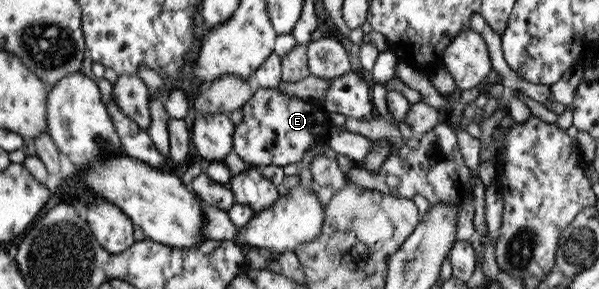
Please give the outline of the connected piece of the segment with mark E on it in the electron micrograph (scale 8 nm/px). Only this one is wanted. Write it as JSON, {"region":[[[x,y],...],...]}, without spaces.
{"region":[[[276,87],[256,88],[252,98],[242,104],[240,112],[242,120],[234,128],[231,149],[244,163],[258,169],[268,164],[283,167],[299,163],[310,145],[325,138],[330,128],[320,104],[294,96],[282,96]]]}

